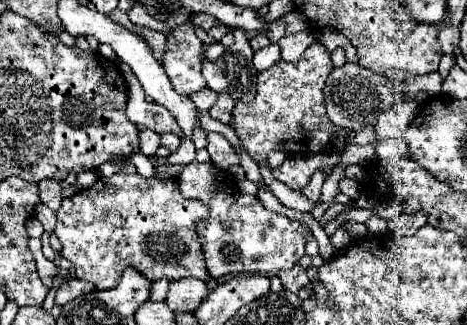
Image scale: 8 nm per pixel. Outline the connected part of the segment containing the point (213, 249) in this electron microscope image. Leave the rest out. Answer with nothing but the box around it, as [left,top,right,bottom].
[175,161,305,279]

